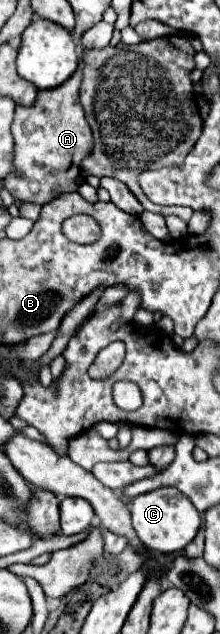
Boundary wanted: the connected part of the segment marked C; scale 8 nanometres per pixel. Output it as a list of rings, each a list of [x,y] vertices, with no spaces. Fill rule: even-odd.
[[[156,488],[148,494],[136,496],[130,504],[130,514],[132,514],[132,526],[136,530],[136,536],[140,538],[144,548],[160,554],[172,554],[184,550],[194,540],[202,524],[200,512],[176,488]]]

